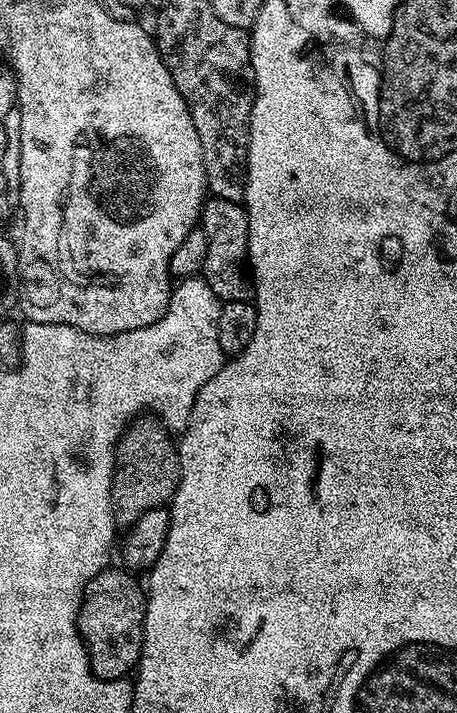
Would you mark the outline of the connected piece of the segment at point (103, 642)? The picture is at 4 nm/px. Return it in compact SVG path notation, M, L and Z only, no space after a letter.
M109 566L95 576L84 591L76 624L88 650L88 661L99 680L123 680L140 663L144 641L146 588L131 571Z

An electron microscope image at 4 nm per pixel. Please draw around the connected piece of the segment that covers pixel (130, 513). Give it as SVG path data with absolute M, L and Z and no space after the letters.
M141 415L124 429L116 444L116 468L112 471L112 519L121 529L131 528L134 522L138 522L138 518L142 518L142 514L165 507L178 490L179 481L180 453L173 433L155 415Z

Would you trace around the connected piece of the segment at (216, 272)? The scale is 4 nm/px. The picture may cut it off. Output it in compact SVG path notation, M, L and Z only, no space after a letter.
M208 198L204 201L204 209L200 211L200 218L198 221L199 227L205 232L205 240L208 243L206 246L206 258L204 262L204 267L202 269L202 278L207 281L208 285L216 297L221 300L221 302L227 302L230 300L252 300L254 296L254 285L250 275L250 269L248 266L248 239L250 238L250 222L248 221L248 212L244 209L243 203L236 203L234 201L224 201L217 198Z

